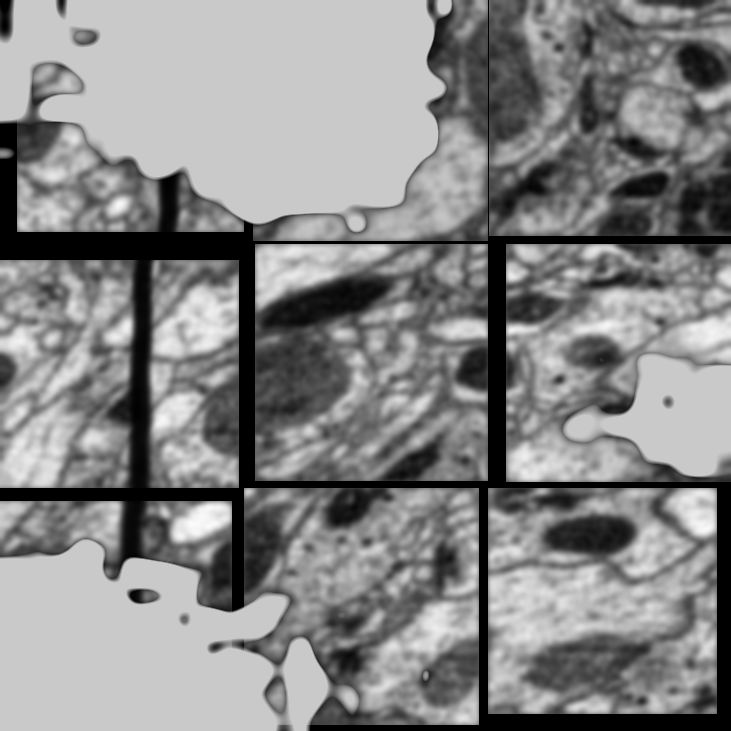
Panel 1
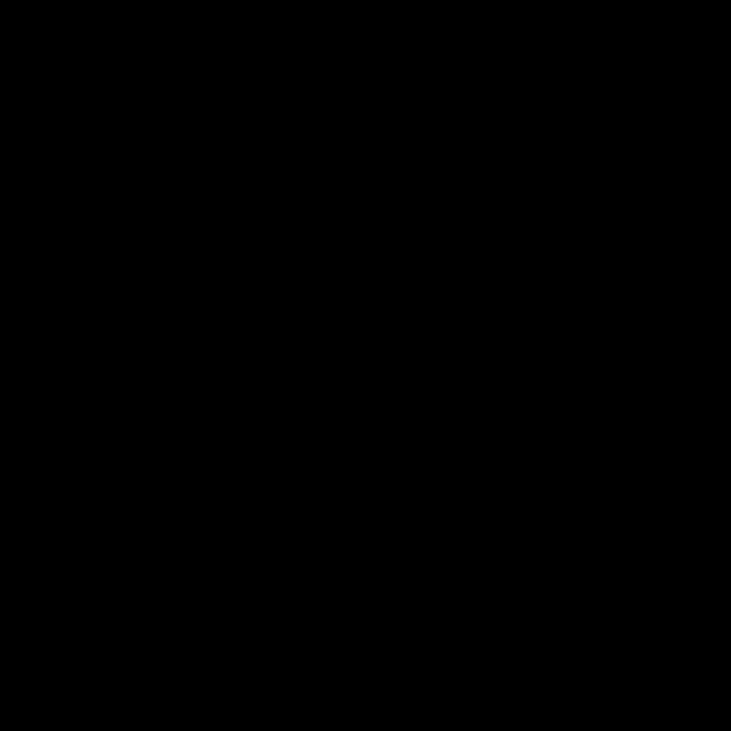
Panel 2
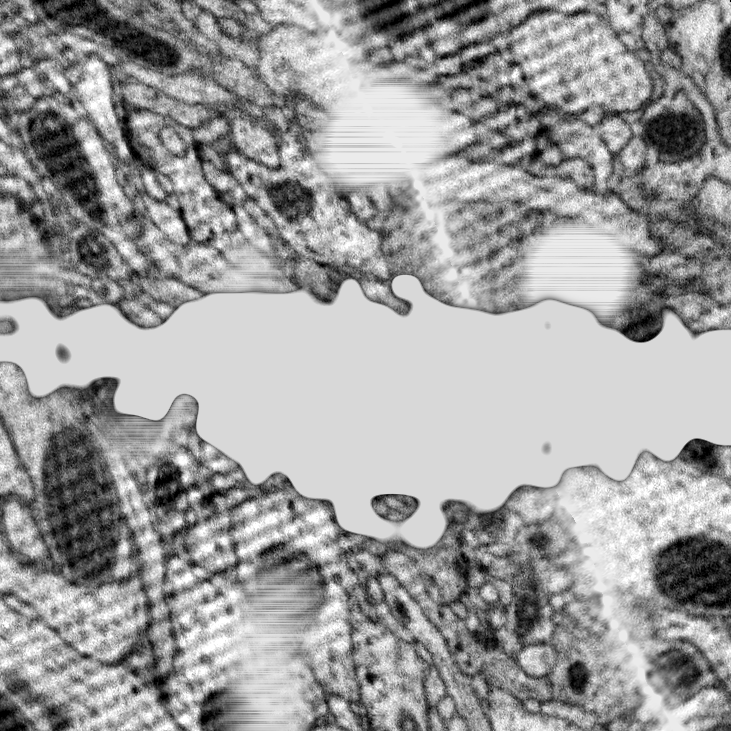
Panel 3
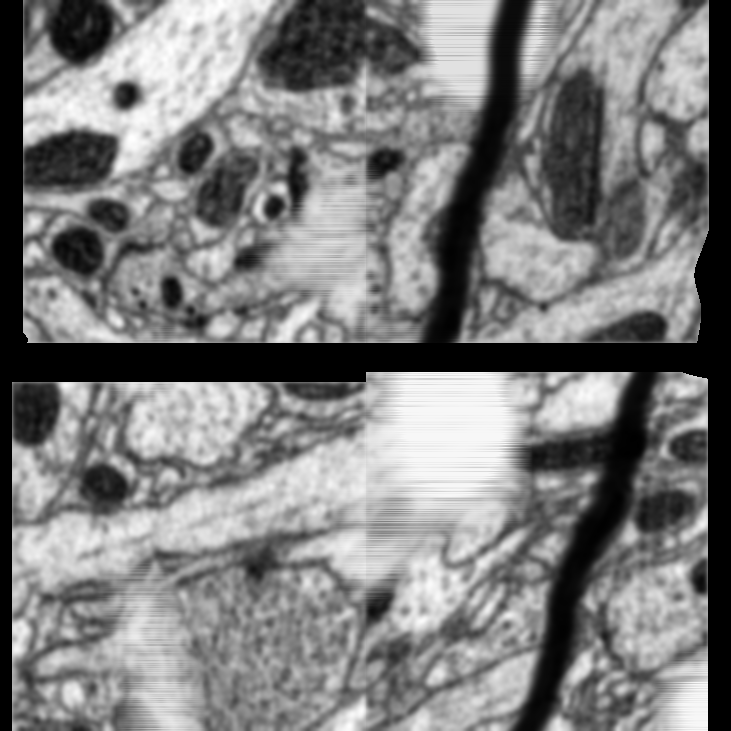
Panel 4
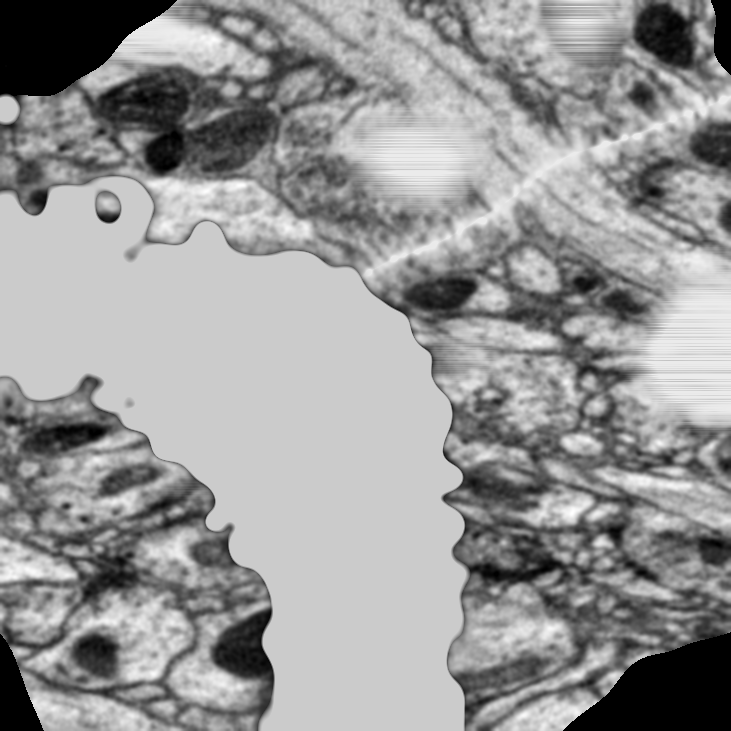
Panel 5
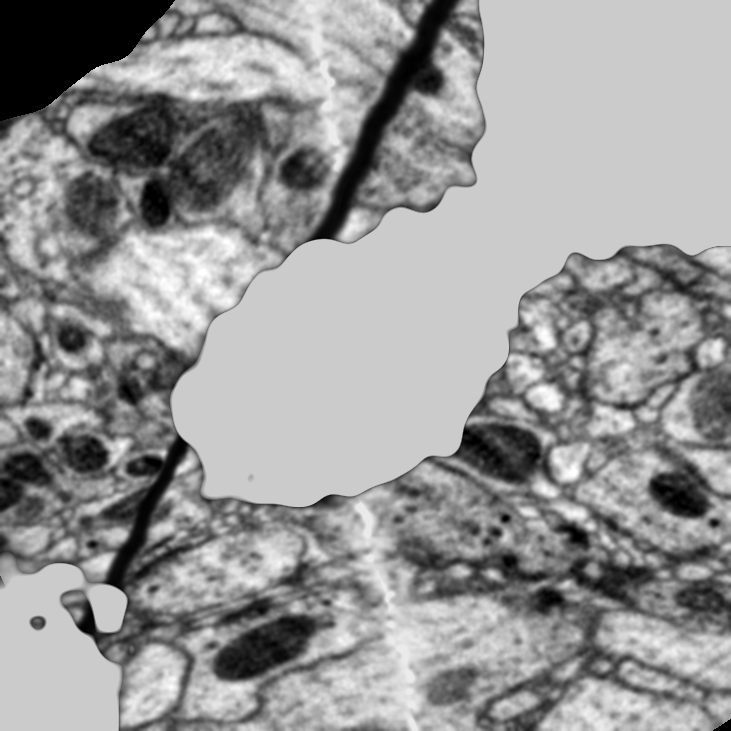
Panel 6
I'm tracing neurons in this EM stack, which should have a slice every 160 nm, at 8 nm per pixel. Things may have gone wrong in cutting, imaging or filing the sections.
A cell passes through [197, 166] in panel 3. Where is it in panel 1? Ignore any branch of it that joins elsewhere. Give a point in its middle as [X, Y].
[287, 395]

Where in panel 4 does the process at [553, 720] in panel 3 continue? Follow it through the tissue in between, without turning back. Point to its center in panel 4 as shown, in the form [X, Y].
[65, 314]

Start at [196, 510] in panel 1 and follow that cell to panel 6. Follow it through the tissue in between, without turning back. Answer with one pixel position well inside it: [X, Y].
[548, 395]

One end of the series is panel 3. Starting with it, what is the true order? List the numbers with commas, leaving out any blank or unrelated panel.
3, 4, 5, 6, 1

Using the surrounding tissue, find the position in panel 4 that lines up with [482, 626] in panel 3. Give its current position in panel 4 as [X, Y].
[277, 247]

